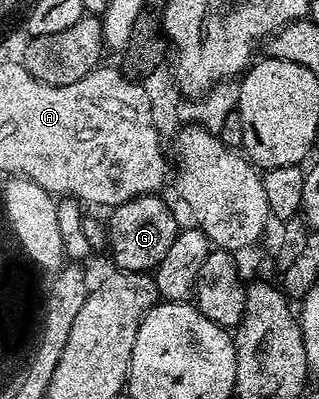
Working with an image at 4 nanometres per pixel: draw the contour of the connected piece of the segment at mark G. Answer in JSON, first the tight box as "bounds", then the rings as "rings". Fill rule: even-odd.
{"bounds":[108,195,180,273],"rings":[[[143,195],[117,206],[108,217],[110,231],[109,252],[114,252],[114,261],[119,270],[128,273],[144,273],[153,270],[155,265],[164,259],[168,247],[176,239],[180,224],[174,213],[161,201],[158,195]]]}

